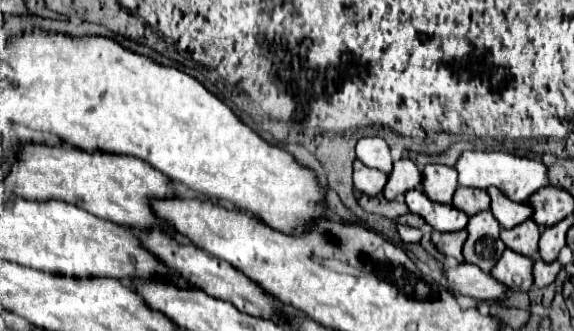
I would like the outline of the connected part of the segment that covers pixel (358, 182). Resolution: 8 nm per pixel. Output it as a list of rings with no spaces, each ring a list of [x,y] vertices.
[[[358,159],[354,161],[354,187],[360,193],[378,195],[378,193],[382,193],[386,181],[388,181],[386,173],[382,173],[378,169],[370,169],[362,161],[358,161]]]

